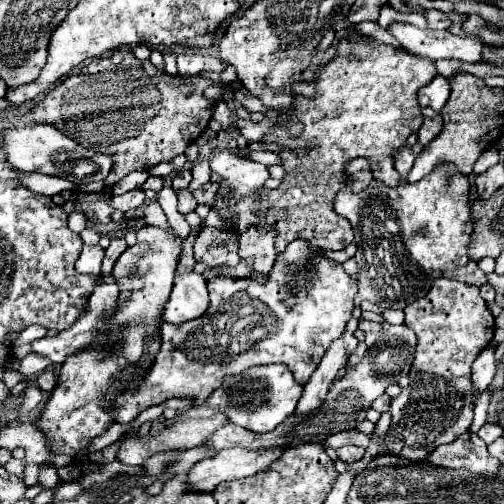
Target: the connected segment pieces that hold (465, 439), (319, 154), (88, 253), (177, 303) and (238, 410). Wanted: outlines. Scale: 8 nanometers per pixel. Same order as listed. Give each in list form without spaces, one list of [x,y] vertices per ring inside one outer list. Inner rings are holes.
[[[464,432],[454,442],[438,446],[424,458],[424,462],[452,470],[464,468],[472,474],[496,474],[500,470],[500,462],[488,454],[486,442],[472,432]]]
[[[342,38],[336,46],[336,52],[338,56],[332,62],[328,62],[322,74],[316,78],[316,88],[318,88],[316,98],[306,100],[302,96],[296,96],[296,102],[292,104],[290,122],[296,122],[296,120],[304,122],[304,132],[298,138],[288,138],[284,130],[278,130],[264,138],[264,142],[268,144],[282,144],[288,148],[284,152],[280,148],[270,148],[272,152],[280,154],[282,166],[286,168],[286,176],[282,178],[280,188],[276,190],[260,188],[256,190],[256,194],[250,194],[248,198],[244,198],[244,202],[240,202],[236,230],[242,232],[250,224],[264,224],[264,226],[276,224],[278,252],[284,250],[286,244],[296,238],[304,238],[312,242],[312,246],[320,246],[324,250],[344,250],[354,240],[350,222],[344,218],[338,218],[338,214],[332,208],[336,192],[346,184],[350,184],[346,176],[346,164],[358,156],[364,156],[372,162],[374,178],[386,182],[388,186],[398,186],[400,176],[392,166],[392,158],[398,148],[406,146],[408,136],[420,128],[422,112],[418,104],[418,90],[438,76],[436,64],[432,60],[418,58],[408,50],[404,50],[402,46],[394,48],[392,44],[374,44],[372,40]]]
[[[84,246],[80,258],[76,260],[76,270],[80,274],[100,274],[100,264],[104,250],[100,246]]]
[[[180,274],[174,280],[174,288],[164,310],[164,322],[168,324],[184,324],[204,314],[208,308],[208,288],[206,280],[196,274]]]
[[[270,364],[270,366],[256,366],[244,370],[244,374],[238,374],[236,378],[226,378],[220,390],[212,392],[212,398],[204,406],[192,406],[188,408],[184,416],[188,418],[208,418],[212,412],[224,412],[230,422],[248,428],[250,432],[270,432],[278,424],[284,422],[290,414],[294,414],[296,402],[302,394],[302,386],[296,384],[292,378],[292,372],[284,364]]]

